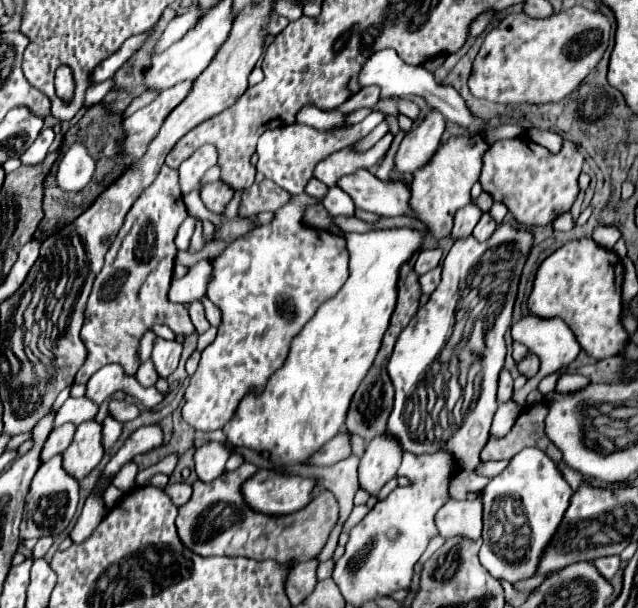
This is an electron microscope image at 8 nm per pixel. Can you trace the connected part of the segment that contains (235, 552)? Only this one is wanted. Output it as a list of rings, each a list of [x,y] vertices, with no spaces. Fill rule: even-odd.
[[[243,462],[235,472],[225,472],[213,482],[195,482],[191,500],[179,508],[177,534],[181,542],[199,556],[245,556],[253,560],[275,562],[307,562],[317,558],[327,542],[329,532],[335,526],[339,506],[329,490],[323,490],[309,506],[283,516],[267,516],[245,504],[241,486],[259,468],[251,462]]]

